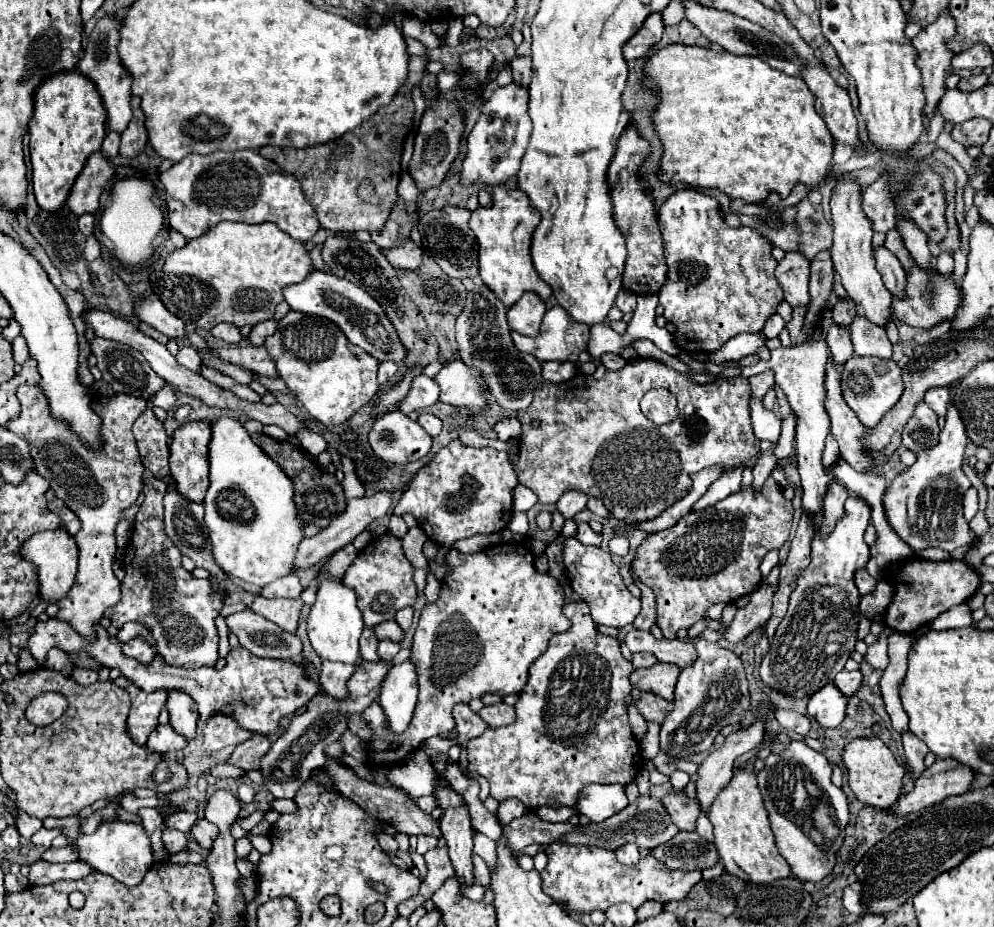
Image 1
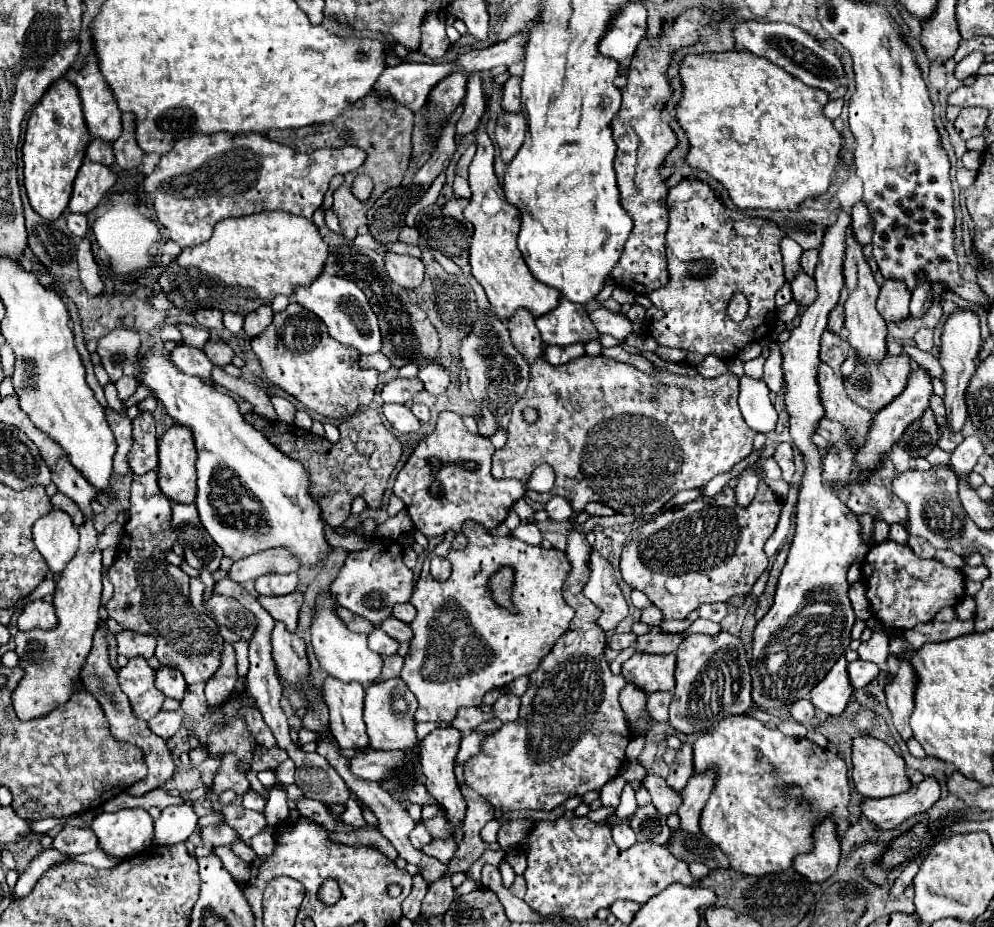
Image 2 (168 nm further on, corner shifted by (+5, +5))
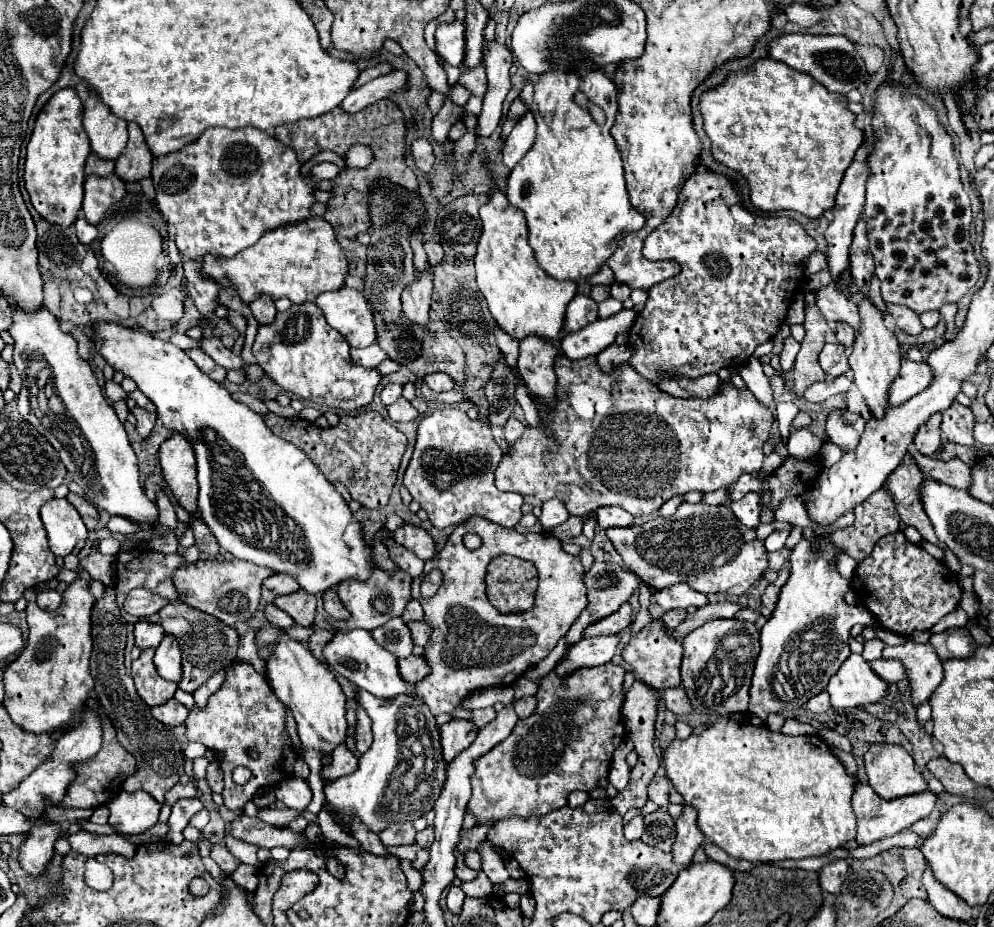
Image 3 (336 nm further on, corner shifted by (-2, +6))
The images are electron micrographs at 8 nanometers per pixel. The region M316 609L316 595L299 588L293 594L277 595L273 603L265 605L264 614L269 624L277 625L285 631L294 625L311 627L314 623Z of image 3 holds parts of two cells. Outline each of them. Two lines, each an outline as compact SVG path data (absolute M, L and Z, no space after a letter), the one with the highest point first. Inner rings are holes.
M299 588L293 594L277 595L273 603L291 616L295 625L309 628L314 623L317 609L317 599L314 594L309 594Z
M274 603L265 605L264 614L269 621L269 624L277 625L277 627L280 627L283 631L292 628L292 626L295 625L294 619L286 614L286 612L276 607Z

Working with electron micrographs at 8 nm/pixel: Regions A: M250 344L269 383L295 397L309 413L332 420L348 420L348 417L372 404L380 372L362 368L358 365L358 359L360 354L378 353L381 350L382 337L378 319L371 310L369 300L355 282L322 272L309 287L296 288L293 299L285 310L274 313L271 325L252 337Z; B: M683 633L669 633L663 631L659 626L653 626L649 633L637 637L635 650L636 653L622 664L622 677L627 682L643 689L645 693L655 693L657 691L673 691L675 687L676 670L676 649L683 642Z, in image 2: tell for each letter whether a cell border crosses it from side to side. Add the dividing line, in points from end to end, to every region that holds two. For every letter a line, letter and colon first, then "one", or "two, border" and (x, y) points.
A: two, border (293, 299), (310, 310), (335, 339), (342, 344), (350, 345), (359, 354)
B: two, border (636, 651), (663, 654), (674, 653)

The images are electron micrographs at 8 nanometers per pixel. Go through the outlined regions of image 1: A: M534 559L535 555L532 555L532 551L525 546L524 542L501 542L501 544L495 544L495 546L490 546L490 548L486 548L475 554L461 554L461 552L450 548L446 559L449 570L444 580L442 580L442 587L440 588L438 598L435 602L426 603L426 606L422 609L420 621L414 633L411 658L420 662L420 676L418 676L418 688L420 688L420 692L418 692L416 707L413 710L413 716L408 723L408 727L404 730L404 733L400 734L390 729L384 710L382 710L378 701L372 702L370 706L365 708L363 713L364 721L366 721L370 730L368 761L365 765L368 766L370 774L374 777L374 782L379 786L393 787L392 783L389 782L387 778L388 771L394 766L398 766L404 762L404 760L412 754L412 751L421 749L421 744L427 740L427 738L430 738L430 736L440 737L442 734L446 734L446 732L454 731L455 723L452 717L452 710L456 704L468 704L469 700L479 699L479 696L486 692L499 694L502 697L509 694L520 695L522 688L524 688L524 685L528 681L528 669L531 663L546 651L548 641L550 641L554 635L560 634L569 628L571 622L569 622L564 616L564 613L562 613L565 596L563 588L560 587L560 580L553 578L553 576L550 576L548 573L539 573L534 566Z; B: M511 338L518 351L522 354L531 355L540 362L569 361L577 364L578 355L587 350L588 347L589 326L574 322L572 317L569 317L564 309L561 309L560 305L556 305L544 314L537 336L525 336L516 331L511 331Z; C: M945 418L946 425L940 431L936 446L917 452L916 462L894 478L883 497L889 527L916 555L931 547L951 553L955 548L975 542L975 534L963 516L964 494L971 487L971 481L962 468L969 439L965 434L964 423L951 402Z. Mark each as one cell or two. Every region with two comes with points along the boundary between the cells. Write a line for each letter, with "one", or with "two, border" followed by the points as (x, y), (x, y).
A: one
B: one
C: one

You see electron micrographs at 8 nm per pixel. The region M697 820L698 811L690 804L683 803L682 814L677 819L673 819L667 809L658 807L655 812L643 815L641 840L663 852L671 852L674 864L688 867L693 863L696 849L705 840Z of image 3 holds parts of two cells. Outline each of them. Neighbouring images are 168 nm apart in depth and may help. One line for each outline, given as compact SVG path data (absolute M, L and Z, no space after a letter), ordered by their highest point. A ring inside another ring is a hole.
M683 803L682 814L675 819L677 836L671 850L674 864L688 867L693 863L696 849L701 847L705 840L700 828L698 828L698 811L690 804Z
M658 807L655 812L643 815L643 823L642 842L655 846L663 852L671 852L677 831L675 819L668 814L667 809Z

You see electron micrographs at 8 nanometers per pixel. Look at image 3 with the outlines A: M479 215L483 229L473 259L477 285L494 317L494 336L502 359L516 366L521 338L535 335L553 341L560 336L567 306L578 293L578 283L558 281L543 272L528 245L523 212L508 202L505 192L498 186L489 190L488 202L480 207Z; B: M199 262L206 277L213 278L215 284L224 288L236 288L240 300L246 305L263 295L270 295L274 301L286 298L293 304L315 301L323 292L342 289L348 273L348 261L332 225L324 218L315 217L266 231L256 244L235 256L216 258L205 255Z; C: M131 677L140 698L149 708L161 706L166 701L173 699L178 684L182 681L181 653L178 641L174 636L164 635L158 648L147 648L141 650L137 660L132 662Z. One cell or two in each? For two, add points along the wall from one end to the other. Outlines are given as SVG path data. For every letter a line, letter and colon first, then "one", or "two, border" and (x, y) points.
A: two, border (495, 325), (497, 324), (518, 340)
B: one
C: two, border (155, 648), (152, 658), (155, 670), (166, 680), (173, 681), (177, 685)

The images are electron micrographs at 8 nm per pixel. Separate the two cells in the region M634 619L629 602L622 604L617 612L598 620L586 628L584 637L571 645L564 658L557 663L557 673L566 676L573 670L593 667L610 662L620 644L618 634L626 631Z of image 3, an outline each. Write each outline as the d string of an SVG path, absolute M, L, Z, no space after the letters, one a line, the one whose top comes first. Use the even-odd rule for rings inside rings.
M629 602L622 604L622 607L617 609L617 612L606 616L603 620L598 620L586 628L584 637L591 638L595 636L609 636L620 634L626 631L632 624L634 619L633 610Z
M618 634L582 638L575 645L571 645L564 658L557 663L557 673L566 676L566 673L579 668L606 664L615 656L619 644Z

